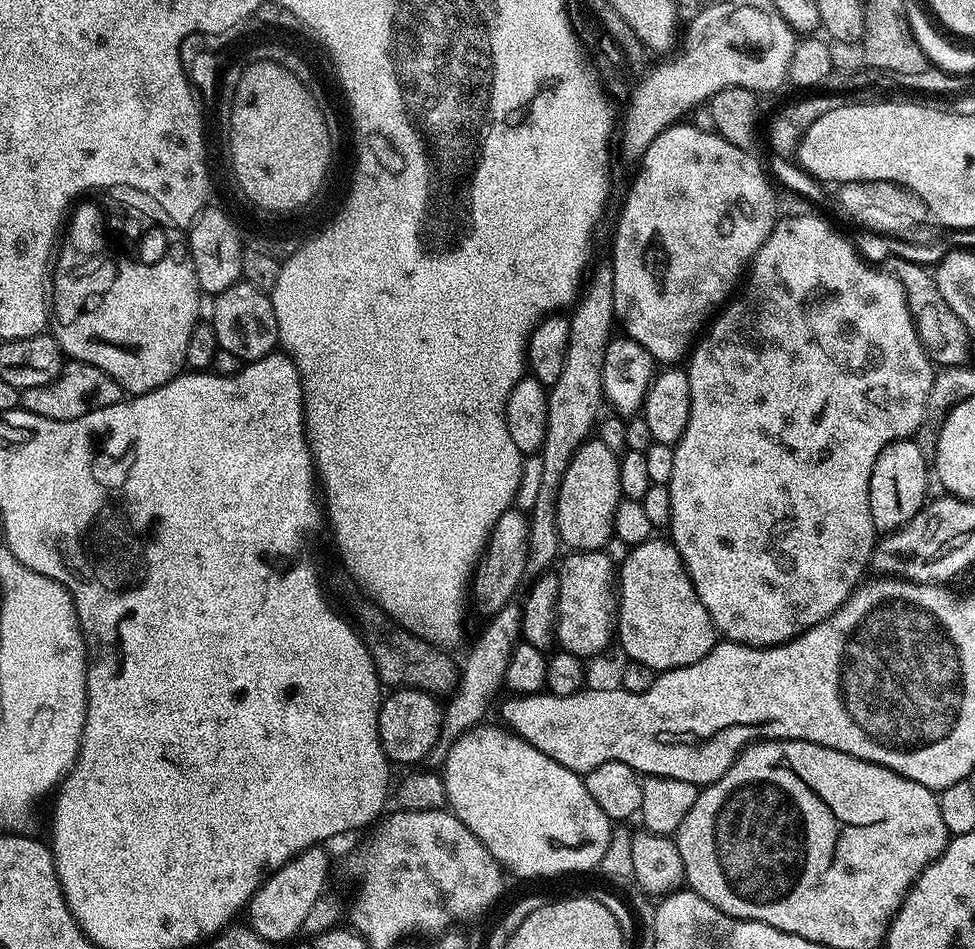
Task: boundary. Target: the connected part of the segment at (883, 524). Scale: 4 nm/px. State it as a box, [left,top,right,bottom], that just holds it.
[870,438,930,534]

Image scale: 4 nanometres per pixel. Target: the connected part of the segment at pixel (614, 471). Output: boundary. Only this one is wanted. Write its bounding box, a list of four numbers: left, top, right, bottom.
[557,438,622,552]

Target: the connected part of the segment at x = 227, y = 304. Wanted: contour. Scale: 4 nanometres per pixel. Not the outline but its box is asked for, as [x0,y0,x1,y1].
[210,282,280,362]

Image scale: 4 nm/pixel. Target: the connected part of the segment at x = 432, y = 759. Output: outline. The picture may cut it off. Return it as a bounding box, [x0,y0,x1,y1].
[422,600,521,771]

